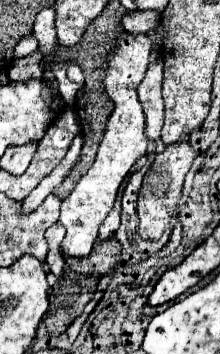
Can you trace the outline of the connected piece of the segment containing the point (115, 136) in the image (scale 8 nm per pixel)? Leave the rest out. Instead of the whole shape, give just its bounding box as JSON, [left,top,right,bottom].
[60,32,154,258]

